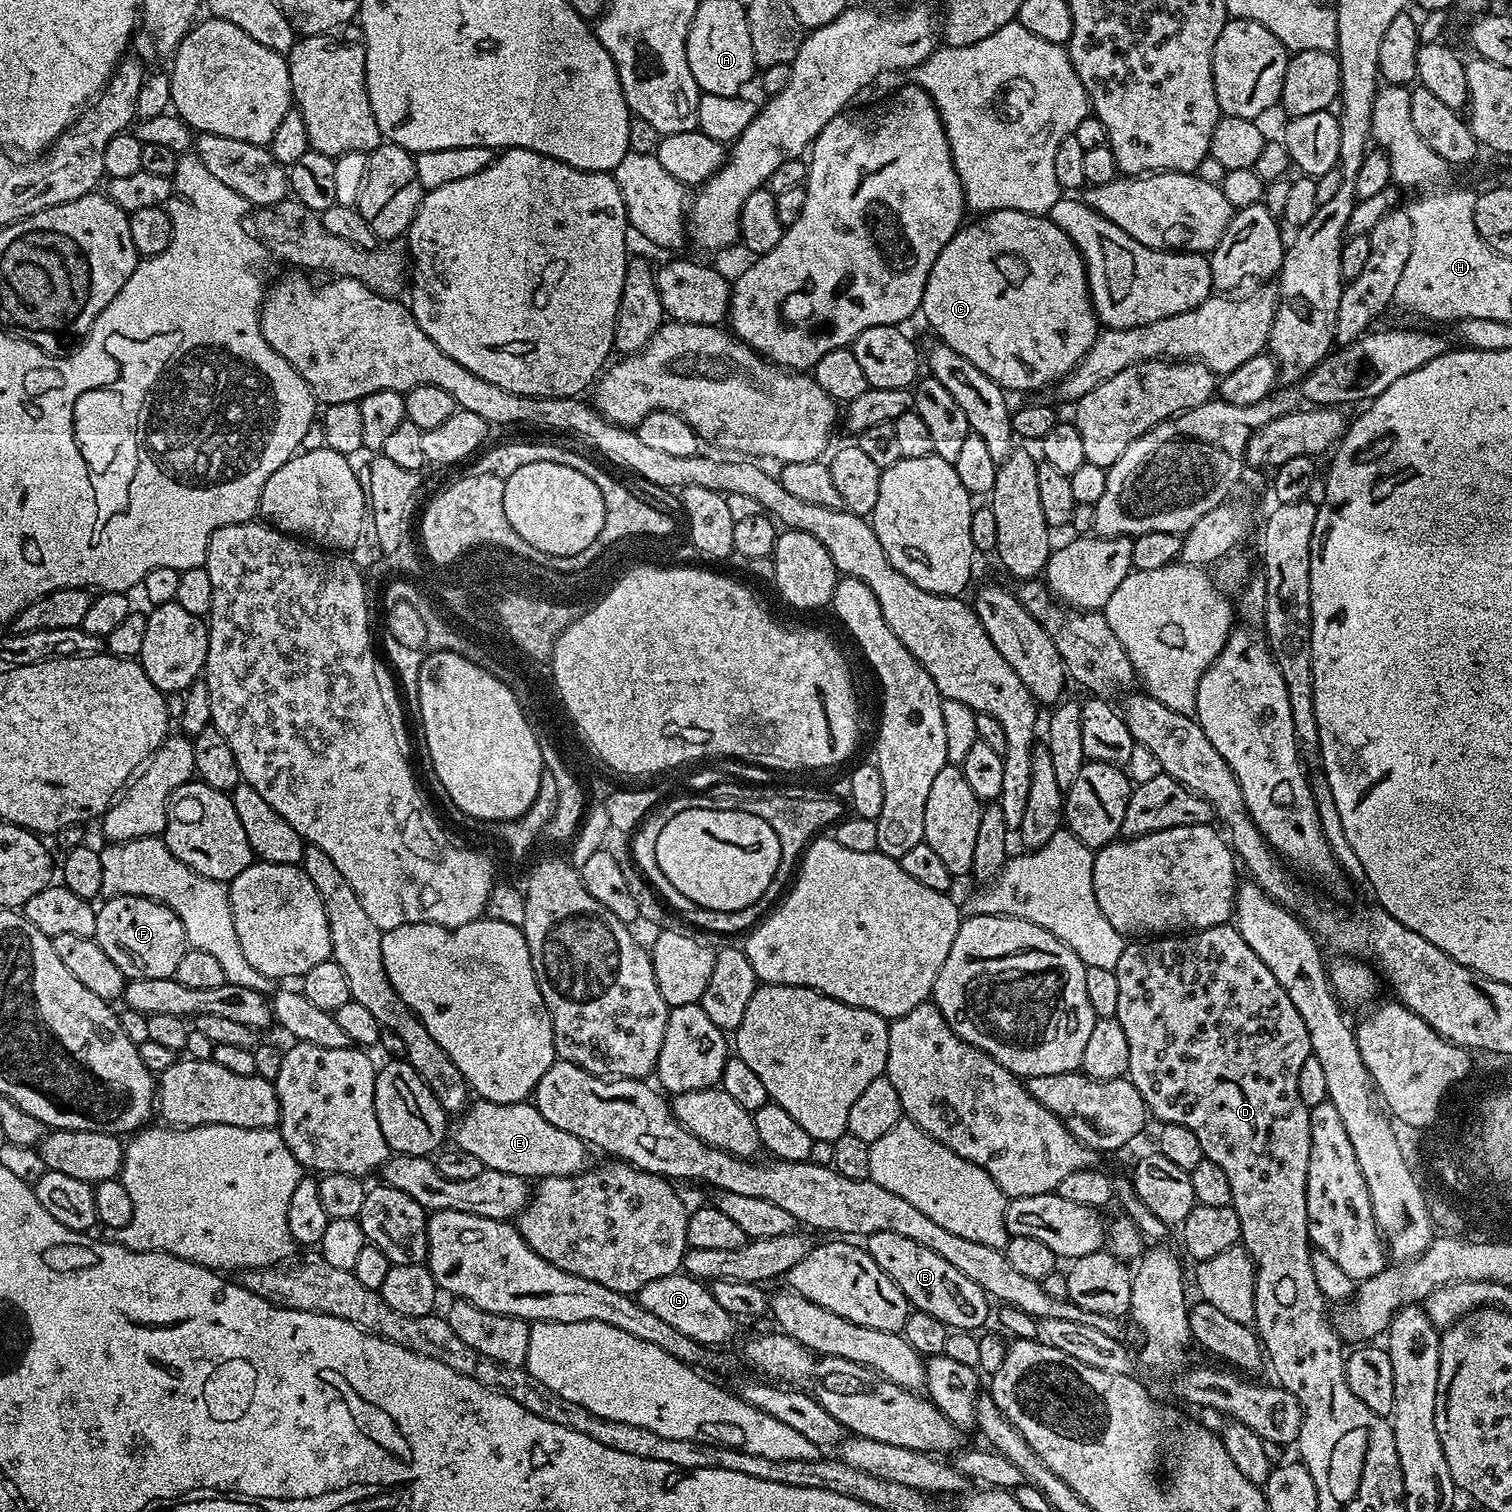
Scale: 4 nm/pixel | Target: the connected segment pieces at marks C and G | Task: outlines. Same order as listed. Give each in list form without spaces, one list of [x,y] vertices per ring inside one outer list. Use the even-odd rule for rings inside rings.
[[[998,210],[973,220],[976,220],[973,224],[965,223],[960,231],[954,234],[954,238],[950,238],[950,242],[946,242],[942,254],[938,254],[938,258],[930,270],[930,278],[926,282],[926,290],[920,303],[922,316],[928,319],[929,326],[940,335],[937,336],[939,343],[950,346],[950,350],[958,350],[958,354],[962,354],[962,358],[966,358],[966,362],[970,362],[978,370],[982,370],[982,374],[986,374],[986,378],[990,378],[998,387],[1009,393],[1036,392],[1039,388],[1046,387],[1047,384],[1059,385],[1060,381],[1075,368],[1076,363],[1087,354],[1090,346],[1094,346],[1098,335],[1098,321],[1088,293],[1084,259],[1080,256],[1080,251],[1076,249],[1076,243],[1044,214]]]
[[[677,1274],[666,1278],[654,1278],[654,1282],[646,1282],[638,1293],[638,1299],[650,1314],[664,1319],[669,1326],[674,1326],[686,1334],[686,1338],[694,1338],[709,1346],[724,1346],[732,1336],[734,1318],[718,1302],[714,1302],[714,1294],[701,1281],[687,1274]]]

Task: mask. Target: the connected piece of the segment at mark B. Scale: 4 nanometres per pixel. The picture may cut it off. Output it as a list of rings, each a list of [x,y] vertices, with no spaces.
[[[882,1230],[871,1232],[866,1237],[866,1247],[870,1258],[874,1258],[874,1262],[878,1262],[882,1270],[886,1270],[894,1286],[898,1286],[898,1290],[906,1294],[909,1305],[915,1311],[934,1314],[934,1318],[938,1318],[952,1330],[977,1330],[976,1328],[982,1327],[987,1320],[990,1320],[990,1312],[988,1316],[990,1298],[982,1290],[982,1286],[978,1286],[978,1282],[973,1282],[971,1278],[966,1278],[966,1274],[961,1274],[955,1266],[950,1266],[946,1258],[941,1258],[938,1254],[934,1254],[934,1250],[922,1246],[922,1242],[914,1242],[914,1238],[906,1238],[902,1234],[890,1234],[890,1230]]]

